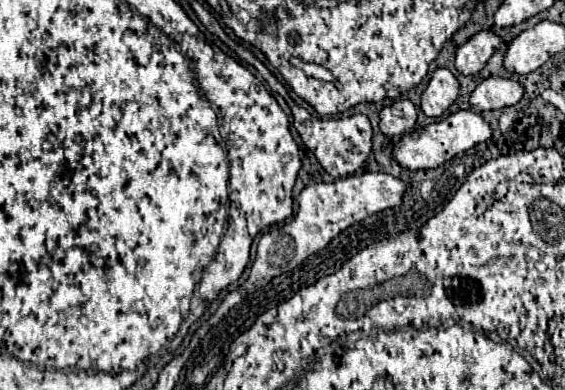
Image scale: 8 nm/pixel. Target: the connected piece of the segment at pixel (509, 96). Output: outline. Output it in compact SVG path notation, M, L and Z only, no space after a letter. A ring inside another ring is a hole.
M487 78L471 92L471 106L483 110L501 110L521 100L523 86L509 78Z

